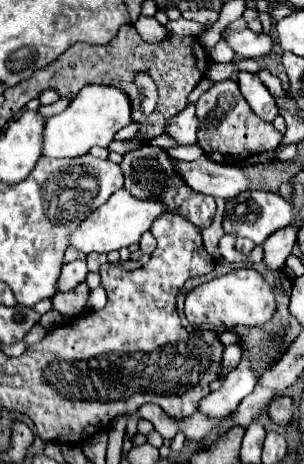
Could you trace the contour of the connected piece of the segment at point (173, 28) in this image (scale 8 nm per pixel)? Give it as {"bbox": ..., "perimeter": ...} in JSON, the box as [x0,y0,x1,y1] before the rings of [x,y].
{"bbox":[165,17,205,37],"perimeter":[[[182,17],[178,20],[170,20],[165,27],[170,34],[191,37],[196,37],[201,30],[205,29],[204,25],[186,20]]]}

